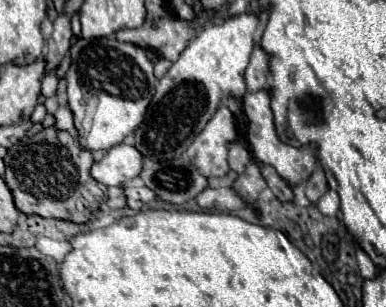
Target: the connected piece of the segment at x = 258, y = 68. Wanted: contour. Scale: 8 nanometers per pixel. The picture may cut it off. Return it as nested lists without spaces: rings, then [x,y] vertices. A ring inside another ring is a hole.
[[[260,44],[254,46],[244,78],[246,78],[248,92],[258,92],[262,88],[270,88],[272,84],[272,72],[268,68],[268,54],[260,48]]]

